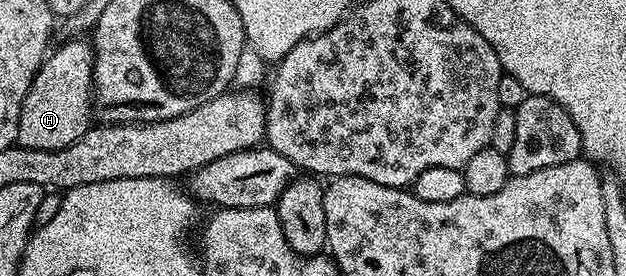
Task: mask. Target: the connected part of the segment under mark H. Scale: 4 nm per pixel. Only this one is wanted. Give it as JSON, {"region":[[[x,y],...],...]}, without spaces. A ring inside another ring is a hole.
{"region":[[[84,38],[71,39],[60,44],[62,47],[50,50],[45,56],[41,68],[31,81],[31,89],[27,89],[27,97],[23,101],[23,109],[19,113],[19,133],[17,143],[27,149],[67,149],[83,133],[87,133],[91,120],[95,115],[93,97],[93,45]]]}

